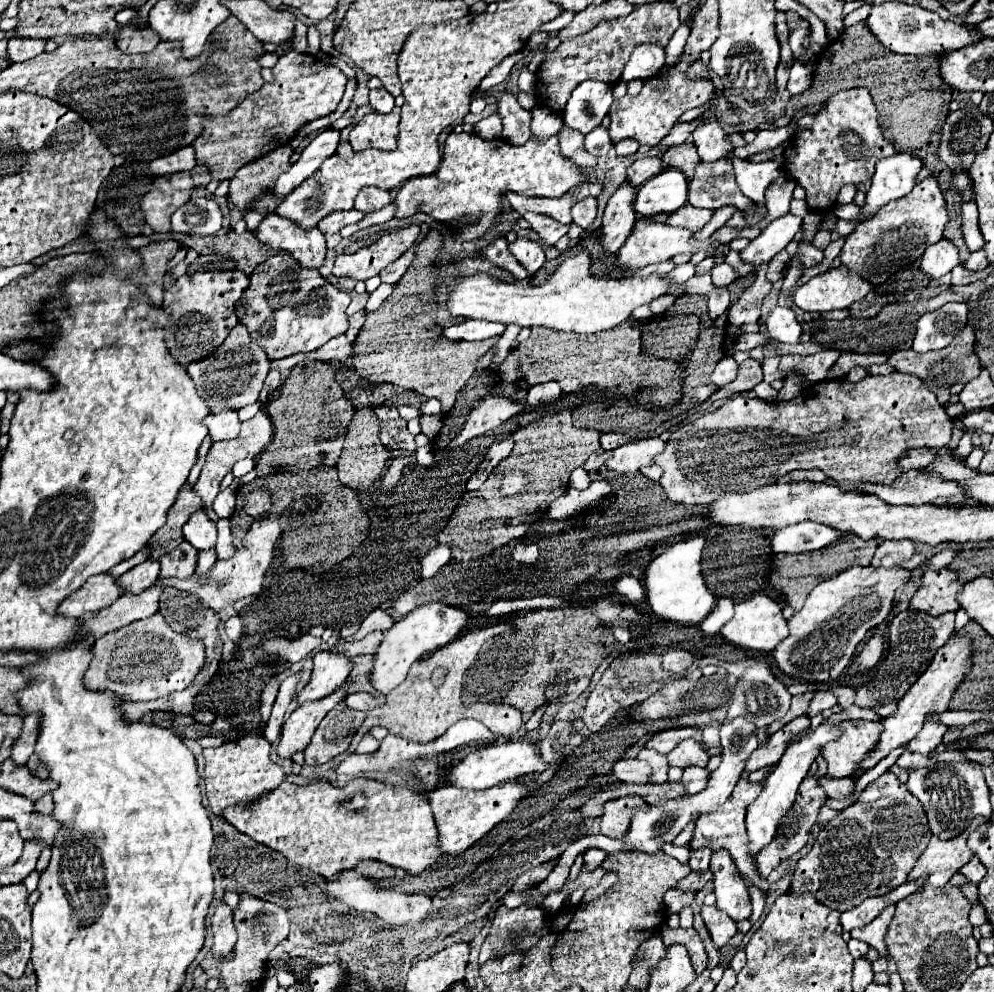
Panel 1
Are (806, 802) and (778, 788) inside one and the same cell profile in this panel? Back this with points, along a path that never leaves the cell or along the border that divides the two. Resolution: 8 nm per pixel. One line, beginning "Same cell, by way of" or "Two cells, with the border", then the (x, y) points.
Two cells, with the border (755, 853), (764, 849), (776, 837), (779, 825), (785, 820), (786, 814), (789, 814), (793, 808), (799, 785), (808, 776)

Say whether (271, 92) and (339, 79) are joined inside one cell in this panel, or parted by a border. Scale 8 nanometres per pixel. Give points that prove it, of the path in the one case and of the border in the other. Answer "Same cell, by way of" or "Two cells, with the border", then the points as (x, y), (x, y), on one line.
Same cell, by way of (282, 99), (286, 85)

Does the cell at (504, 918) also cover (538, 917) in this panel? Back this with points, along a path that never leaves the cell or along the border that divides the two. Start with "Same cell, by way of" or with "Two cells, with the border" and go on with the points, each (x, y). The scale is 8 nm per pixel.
Same cell, by way of (521, 918)

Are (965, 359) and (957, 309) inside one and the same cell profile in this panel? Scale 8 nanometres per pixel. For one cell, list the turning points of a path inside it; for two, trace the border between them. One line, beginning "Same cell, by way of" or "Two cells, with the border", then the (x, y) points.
Two cells, with the border (911, 349), (917, 351), (917, 353), (926, 353), (927, 351), (945, 348), (968, 326)

